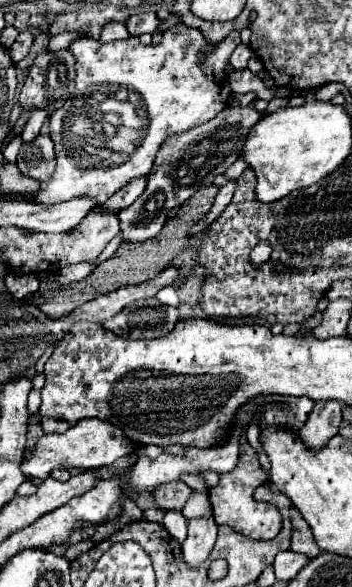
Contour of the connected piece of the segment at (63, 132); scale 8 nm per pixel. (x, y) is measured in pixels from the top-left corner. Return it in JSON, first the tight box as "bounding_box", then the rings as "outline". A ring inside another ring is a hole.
{"bounding_box":[25,23,239,205],"outline":[[[177,23],[175,27],[165,31],[159,45],[143,45],[139,37],[127,37],[123,41],[111,43],[77,37],[77,41],[69,45],[69,51],[75,57],[77,71],[75,91],[69,101],[65,101],[65,105],[57,109],[53,117],[49,117],[49,137],[55,143],[57,165],[49,181],[41,183],[37,193],[25,197],[35,203],[61,203],[67,199],[89,195],[101,205],[129,181],[147,177],[153,167],[155,155],[167,137],[207,123],[221,109],[225,109],[231,97],[227,65],[233,49],[239,43],[239,33],[233,31],[225,41],[217,43],[215,51],[201,63],[199,53],[203,53],[207,41],[205,37],[201,37],[201,33],[197,33],[197,29],[187,27],[185,23]],[[105,85],[125,85],[137,91],[149,107],[147,133],[133,149],[115,149],[115,141],[111,141],[107,135],[99,135],[97,121],[89,123],[85,117],[87,105],[93,105],[91,97],[99,91],[99,87]],[[77,165],[89,165],[89,169],[81,169]]]}

